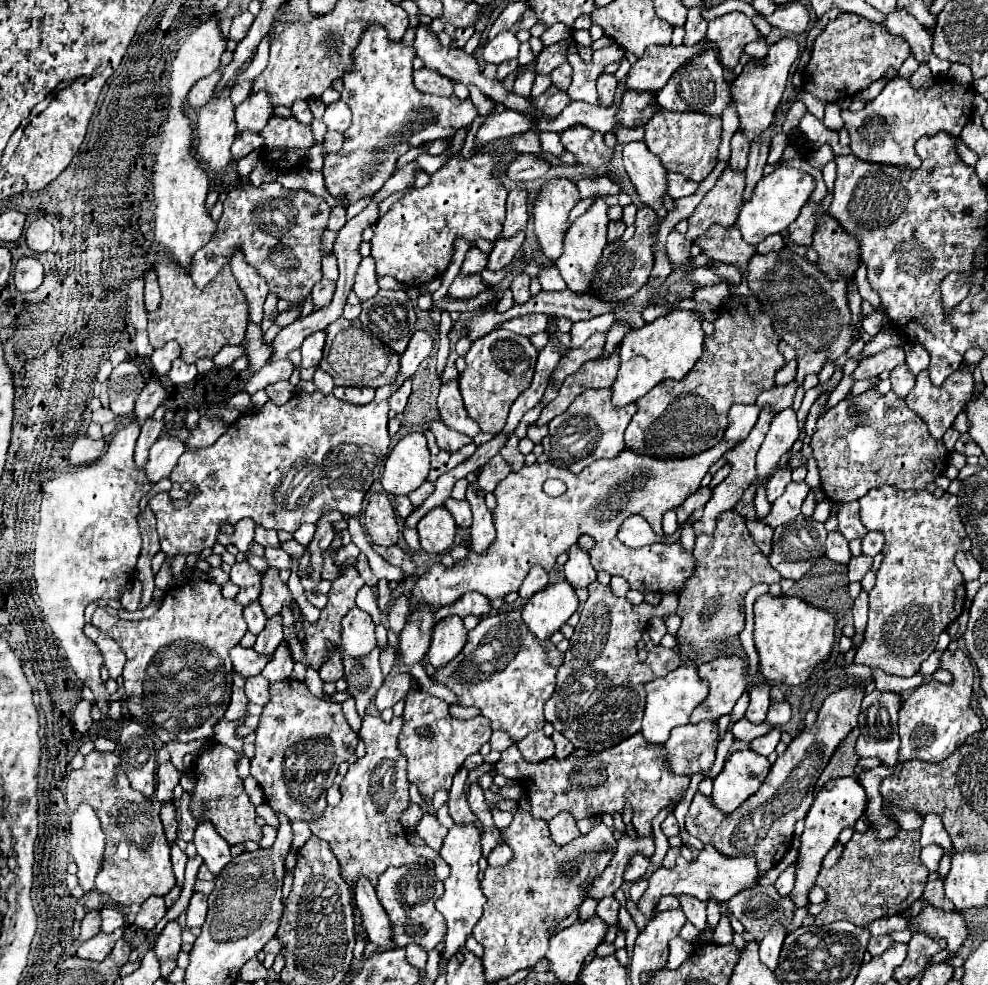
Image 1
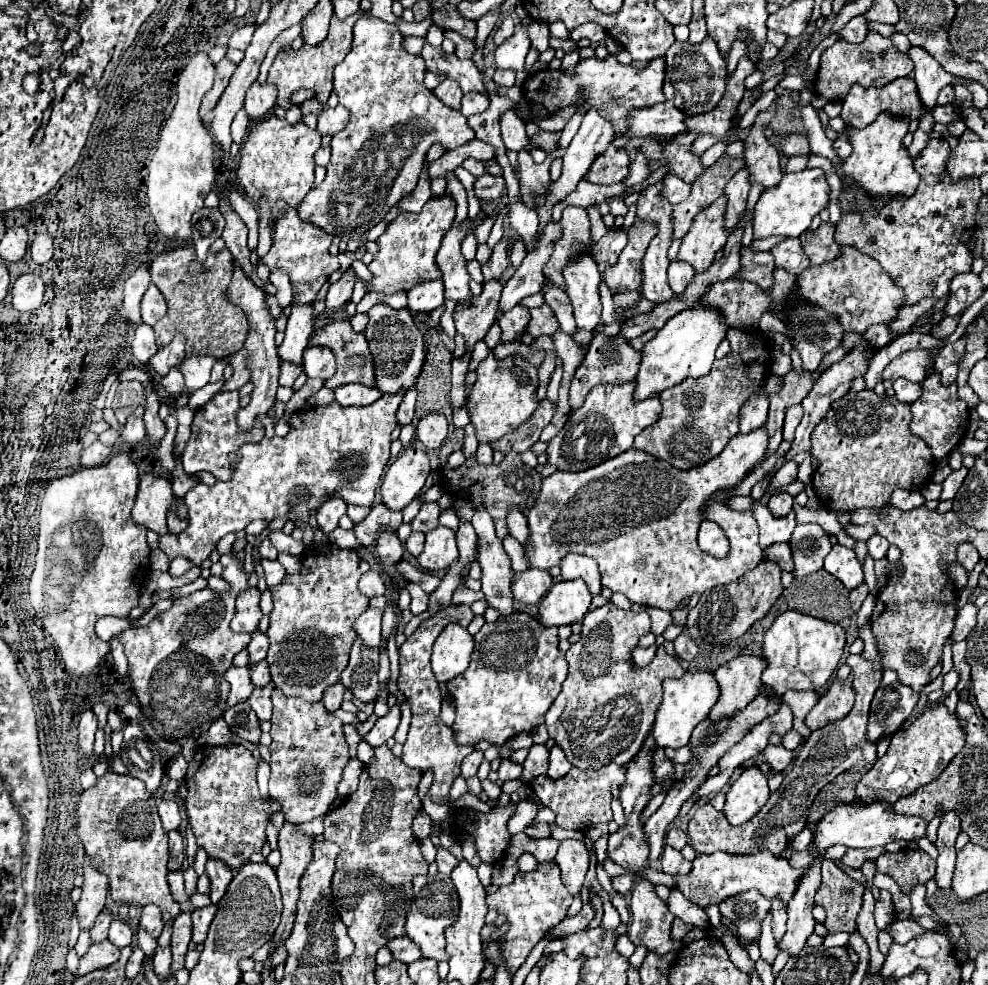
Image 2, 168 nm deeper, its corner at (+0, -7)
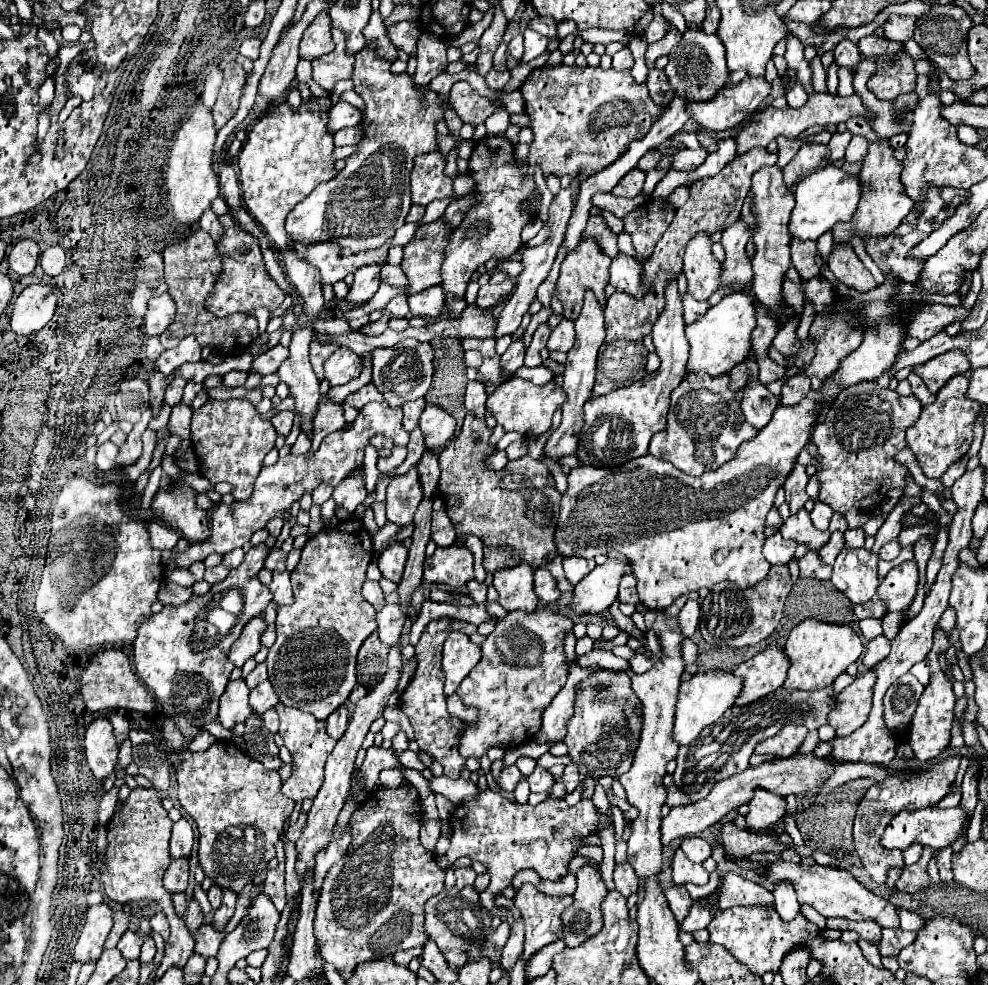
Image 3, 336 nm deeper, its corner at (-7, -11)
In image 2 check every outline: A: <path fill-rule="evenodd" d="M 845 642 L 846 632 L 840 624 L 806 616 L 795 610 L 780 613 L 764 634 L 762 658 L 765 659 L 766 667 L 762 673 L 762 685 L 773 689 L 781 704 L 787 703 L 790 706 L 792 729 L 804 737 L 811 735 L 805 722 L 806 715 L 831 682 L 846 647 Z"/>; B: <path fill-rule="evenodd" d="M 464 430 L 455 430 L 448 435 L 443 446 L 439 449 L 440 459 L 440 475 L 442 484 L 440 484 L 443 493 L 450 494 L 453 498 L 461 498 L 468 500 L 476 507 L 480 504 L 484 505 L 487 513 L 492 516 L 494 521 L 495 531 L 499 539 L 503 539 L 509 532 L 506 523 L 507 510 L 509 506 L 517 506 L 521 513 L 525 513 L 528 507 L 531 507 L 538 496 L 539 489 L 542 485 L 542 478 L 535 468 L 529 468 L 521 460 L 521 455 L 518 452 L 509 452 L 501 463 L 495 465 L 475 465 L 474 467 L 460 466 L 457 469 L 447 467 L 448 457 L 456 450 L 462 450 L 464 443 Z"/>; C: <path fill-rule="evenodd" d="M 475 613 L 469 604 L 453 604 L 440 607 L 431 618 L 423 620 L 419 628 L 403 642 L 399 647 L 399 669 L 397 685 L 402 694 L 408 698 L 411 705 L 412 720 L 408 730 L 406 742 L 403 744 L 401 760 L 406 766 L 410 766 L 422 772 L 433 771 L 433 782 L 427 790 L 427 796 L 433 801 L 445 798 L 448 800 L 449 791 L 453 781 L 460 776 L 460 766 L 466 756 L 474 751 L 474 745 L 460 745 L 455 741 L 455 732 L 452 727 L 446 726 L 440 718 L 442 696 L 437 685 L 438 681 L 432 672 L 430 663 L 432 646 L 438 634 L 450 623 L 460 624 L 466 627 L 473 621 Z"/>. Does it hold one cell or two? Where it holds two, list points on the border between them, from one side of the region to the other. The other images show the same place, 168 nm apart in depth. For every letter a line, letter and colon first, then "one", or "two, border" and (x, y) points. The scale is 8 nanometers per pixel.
A: two, border (820, 692), (813, 690), (788, 690), (778, 695)
B: one
C: one

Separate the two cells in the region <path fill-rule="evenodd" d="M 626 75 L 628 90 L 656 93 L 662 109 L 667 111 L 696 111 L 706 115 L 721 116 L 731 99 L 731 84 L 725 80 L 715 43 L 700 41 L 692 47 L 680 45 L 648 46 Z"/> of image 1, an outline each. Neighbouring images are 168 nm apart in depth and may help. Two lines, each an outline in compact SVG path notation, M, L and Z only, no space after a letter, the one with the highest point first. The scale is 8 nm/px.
M708 40L700 41L692 47L683 44L678 47L670 44L648 46L642 57L637 59L637 63L631 65L626 75L627 89L652 93L661 91L671 78L672 72L686 60L692 59L692 56L702 48L716 48L716 46Z
M702 48L700 52L680 64L671 78L667 80L665 87L656 93L662 109L667 111L696 111L706 115L721 116L731 99L731 84L725 80L723 66L720 66L718 50L716 48Z

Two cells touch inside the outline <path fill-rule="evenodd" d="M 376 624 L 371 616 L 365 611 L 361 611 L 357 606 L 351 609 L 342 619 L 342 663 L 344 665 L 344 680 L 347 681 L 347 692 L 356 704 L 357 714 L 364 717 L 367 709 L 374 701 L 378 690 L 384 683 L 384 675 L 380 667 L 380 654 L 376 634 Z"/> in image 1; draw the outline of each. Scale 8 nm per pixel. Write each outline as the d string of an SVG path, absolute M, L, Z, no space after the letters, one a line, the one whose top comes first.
M357 606L342 619L342 656L362 657L378 645L376 624Z
M376 646L362 657L342 656L344 680L347 681L347 692L356 704L357 714L364 717L374 701L378 690L384 683L380 667L381 648Z

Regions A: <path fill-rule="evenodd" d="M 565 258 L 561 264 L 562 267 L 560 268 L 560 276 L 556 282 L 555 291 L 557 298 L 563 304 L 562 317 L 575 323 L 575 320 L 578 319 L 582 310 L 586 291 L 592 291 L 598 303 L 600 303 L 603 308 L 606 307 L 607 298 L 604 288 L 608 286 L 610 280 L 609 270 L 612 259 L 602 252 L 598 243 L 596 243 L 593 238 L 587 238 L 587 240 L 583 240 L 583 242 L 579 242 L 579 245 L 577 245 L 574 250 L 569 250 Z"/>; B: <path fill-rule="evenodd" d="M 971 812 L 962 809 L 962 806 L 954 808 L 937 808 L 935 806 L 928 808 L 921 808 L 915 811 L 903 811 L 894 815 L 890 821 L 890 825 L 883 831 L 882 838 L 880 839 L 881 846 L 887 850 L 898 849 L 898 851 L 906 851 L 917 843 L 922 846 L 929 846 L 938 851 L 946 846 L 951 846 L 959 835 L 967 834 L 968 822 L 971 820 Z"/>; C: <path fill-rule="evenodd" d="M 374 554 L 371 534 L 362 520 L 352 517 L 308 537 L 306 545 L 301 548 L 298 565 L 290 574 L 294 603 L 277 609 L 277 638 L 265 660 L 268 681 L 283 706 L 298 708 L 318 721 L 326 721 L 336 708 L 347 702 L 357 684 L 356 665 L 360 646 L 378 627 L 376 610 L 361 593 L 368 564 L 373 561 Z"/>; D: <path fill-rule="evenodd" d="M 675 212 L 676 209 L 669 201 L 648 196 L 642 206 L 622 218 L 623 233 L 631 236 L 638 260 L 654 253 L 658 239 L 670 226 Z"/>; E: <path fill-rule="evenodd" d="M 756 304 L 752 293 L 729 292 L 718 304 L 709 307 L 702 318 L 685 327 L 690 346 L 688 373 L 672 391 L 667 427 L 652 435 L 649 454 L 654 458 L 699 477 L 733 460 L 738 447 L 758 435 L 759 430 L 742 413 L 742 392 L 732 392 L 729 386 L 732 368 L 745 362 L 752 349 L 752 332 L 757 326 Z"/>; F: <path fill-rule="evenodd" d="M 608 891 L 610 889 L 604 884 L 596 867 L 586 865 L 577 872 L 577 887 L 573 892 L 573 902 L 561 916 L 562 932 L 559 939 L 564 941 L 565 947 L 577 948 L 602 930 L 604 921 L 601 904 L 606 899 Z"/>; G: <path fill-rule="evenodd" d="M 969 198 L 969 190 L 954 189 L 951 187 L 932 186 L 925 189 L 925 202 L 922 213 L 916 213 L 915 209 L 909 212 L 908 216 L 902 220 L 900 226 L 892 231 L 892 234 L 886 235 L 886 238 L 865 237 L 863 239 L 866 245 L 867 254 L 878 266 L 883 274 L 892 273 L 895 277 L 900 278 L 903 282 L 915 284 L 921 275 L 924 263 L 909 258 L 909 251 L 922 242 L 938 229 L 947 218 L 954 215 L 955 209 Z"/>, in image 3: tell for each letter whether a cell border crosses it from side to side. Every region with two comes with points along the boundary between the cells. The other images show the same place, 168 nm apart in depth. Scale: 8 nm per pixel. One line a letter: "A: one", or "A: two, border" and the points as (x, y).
A: one
B: one
C: one
D: one
E: two, border (688, 372), (705, 372), (711, 376), (721, 373), (728, 374)
F: one
G: one

